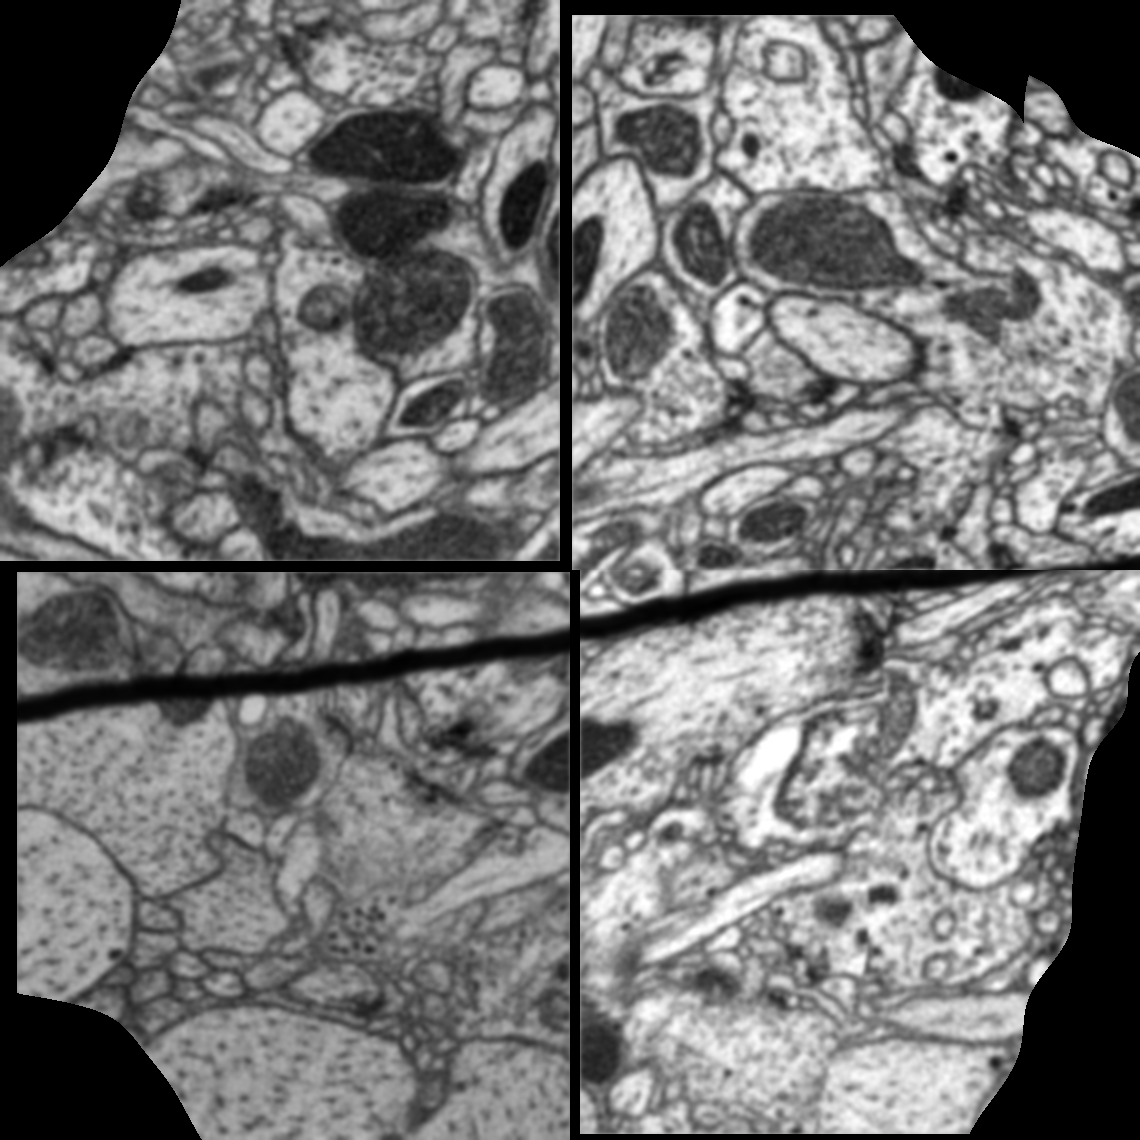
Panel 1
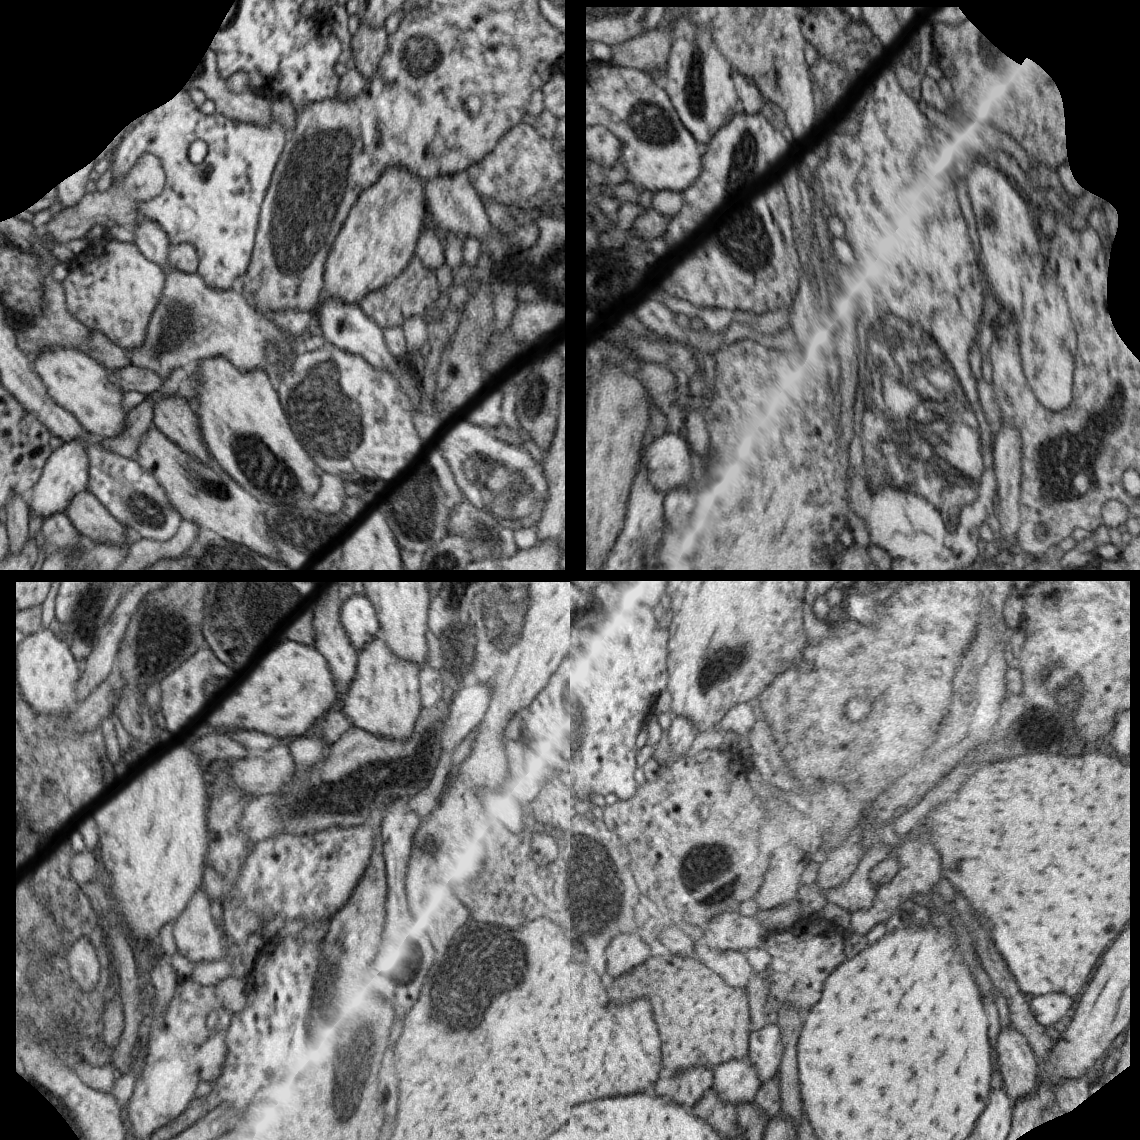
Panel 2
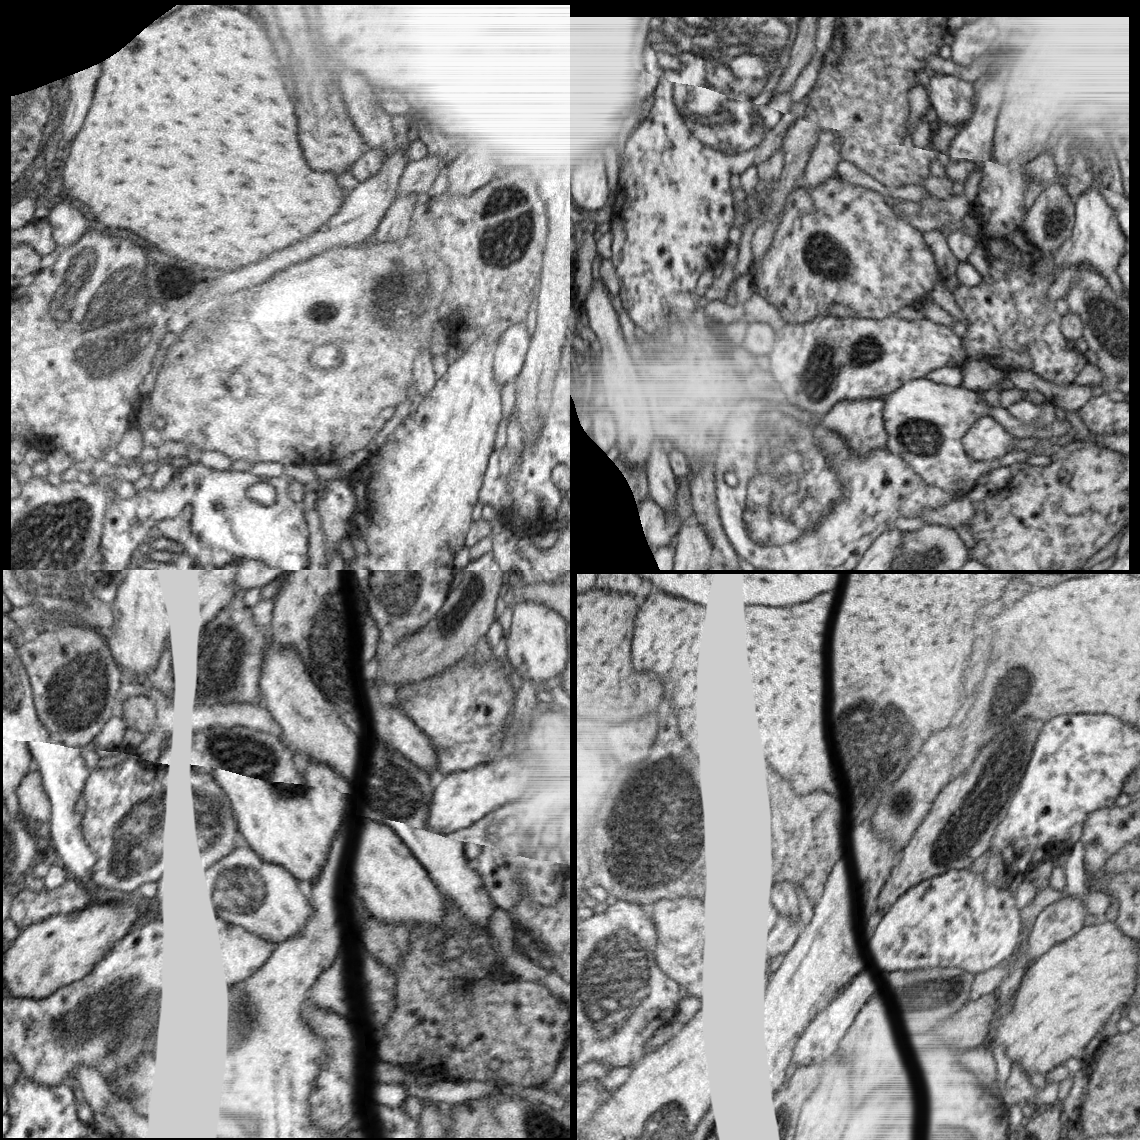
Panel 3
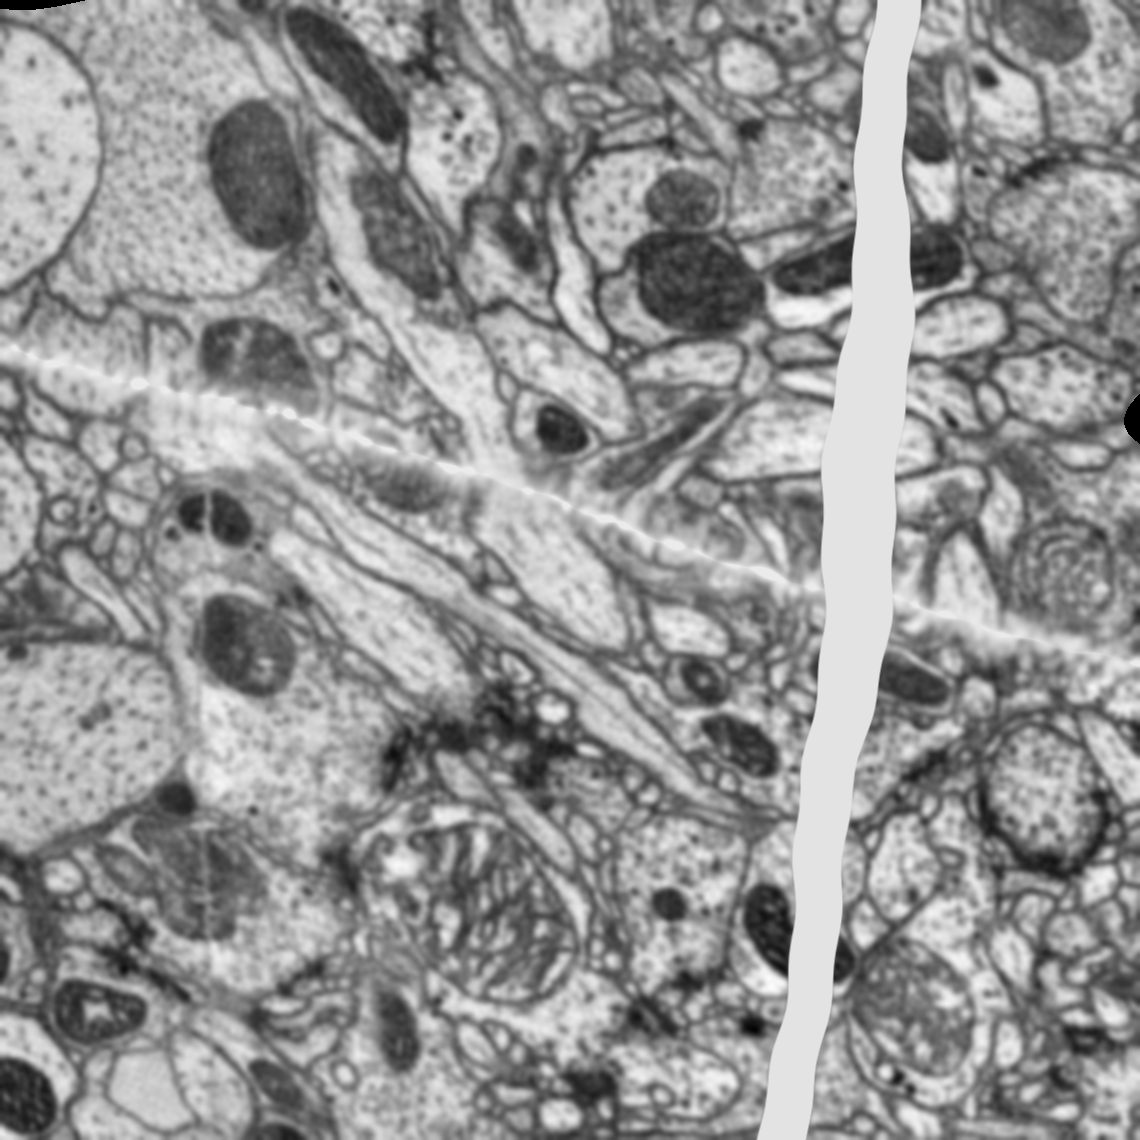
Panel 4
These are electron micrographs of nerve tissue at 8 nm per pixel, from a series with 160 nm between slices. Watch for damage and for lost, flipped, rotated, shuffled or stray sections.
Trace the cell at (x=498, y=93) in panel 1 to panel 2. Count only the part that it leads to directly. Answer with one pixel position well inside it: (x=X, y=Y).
(x=64, y=477)

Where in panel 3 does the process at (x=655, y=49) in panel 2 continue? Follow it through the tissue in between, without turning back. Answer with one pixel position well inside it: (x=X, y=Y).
(x=956, y=513)

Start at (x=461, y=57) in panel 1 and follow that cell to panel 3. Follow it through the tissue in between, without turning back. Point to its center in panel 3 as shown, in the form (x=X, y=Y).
(x=395, y=728)

